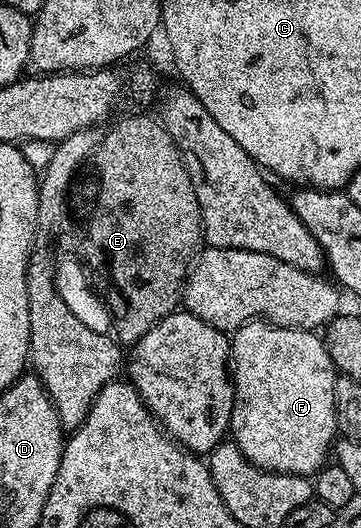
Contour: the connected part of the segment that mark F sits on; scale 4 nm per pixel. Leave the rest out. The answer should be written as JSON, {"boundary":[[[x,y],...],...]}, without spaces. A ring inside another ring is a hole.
{"boundary":[[[252,320],[231,333],[230,375],[234,406],[230,440],[251,464],[267,472],[311,477],[324,468],[337,439],[334,382],[338,373],[327,343],[316,336],[319,335],[315,331],[306,328],[283,328],[281,324],[270,324],[267,320]]]}

